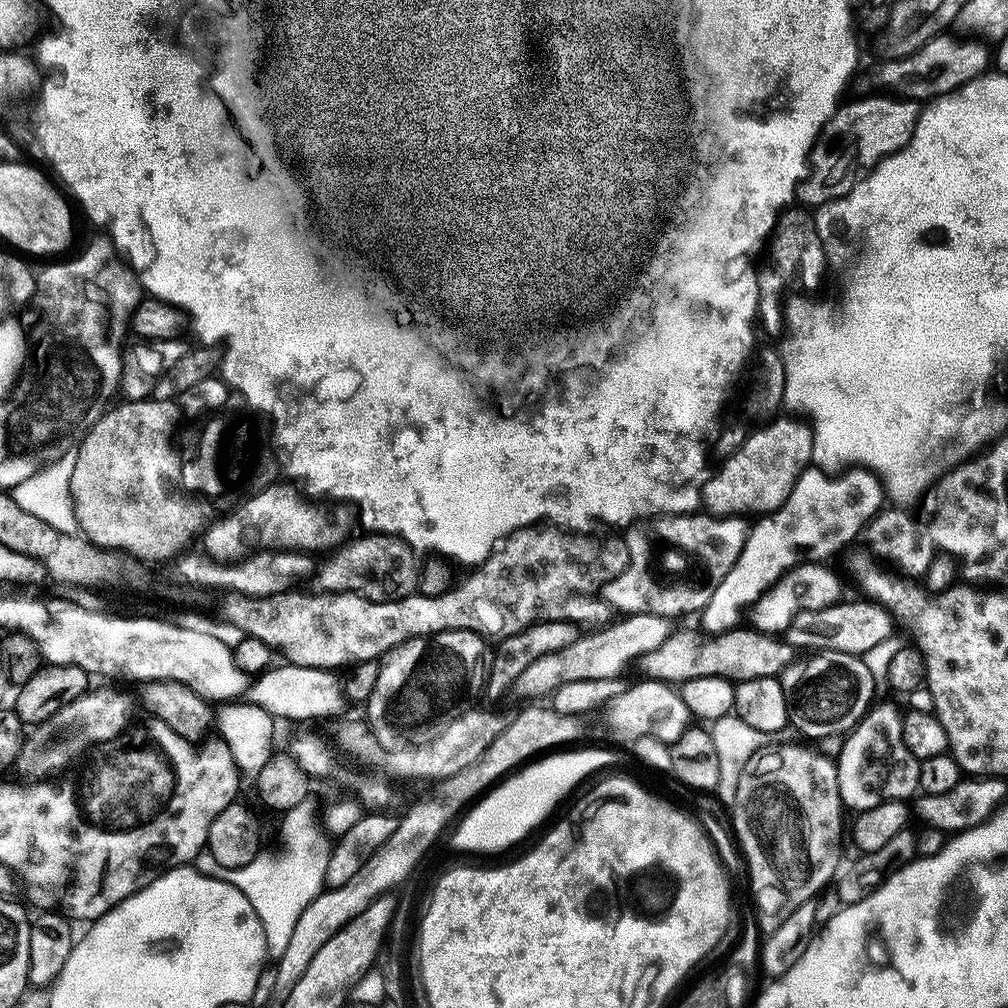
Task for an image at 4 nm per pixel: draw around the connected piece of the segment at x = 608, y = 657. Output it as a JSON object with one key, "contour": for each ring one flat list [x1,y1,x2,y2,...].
{"contour":[[644,613,636,615,625,615,618,619,617,624,612,624,609,628,600,628,597,632,581,634,570,646,565,646,562,650,554,650,554,654,542,654,542,658,537,658,518,674,515,695,518,694,524,699,524,702,540,702,543,698,551,697,552,693,558,690,558,686,566,686,566,682,586,682,587,680,614,680,621,675,620,671,628,663,639,661,640,657,650,654,650,650,658,650,662,642,672,635,674,624,671,619,666,617,656,617,654,614]]}

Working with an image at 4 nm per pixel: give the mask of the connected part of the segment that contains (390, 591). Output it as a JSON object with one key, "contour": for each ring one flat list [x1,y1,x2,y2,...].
{"contour":[[364,534,357,540,349,539,331,553,325,564,317,567,315,587,321,592,353,592,374,603,402,599,417,591,420,583,421,565,416,564,417,553,398,536,387,534]]}

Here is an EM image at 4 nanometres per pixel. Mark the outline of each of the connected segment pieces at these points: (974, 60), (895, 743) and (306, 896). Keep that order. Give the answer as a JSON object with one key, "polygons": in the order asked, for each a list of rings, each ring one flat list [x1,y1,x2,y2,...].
{"polygons":[[[948,35,935,36,917,48,914,54,904,56,900,60,885,59,884,65,876,72,876,84,880,87,877,89,887,90,897,97,907,98,913,102,927,102,938,96,947,96,954,89,989,71,990,48,987,43,974,38,955,40]],[[880,702,868,709,855,728,843,737,840,757,834,763,838,774,840,803,859,814,891,800,911,801,917,795,920,783,920,761,904,741,904,718,901,709,889,702]],[[307,799,298,806,283,813,284,825,280,828,280,840,284,845,277,852,261,851,245,868,223,868,214,862,214,854,206,850,199,852,194,861,196,867,203,876,213,876,222,882,230,882,237,892,241,892,246,898,250,898,250,906,254,906,254,914,264,927,266,942,268,943,268,955,279,958,282,950,286,950,290,943,290,930,294,930,294,922,302,915,302,910,314,898,325,889,324,875,326,874,326,862,332,853,330,836,322,827,318,819,318,810,312,805,313,801]]]}

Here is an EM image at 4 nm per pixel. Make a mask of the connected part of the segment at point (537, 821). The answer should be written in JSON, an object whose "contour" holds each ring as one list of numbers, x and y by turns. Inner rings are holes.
{"contour":[[608,748,572,751,576,750,560,750,545,755,499,781,463,813,462,819,455,825,453,846,463,854,476,858,480,868,500,868,500,864,516,864,516,860,520,860,522,865,566,818,580,808,584,786,590,786,594,792,612,778,604,776,604,772,618,759,616,752],[492,852,500,852,500,856,492,856]]}

